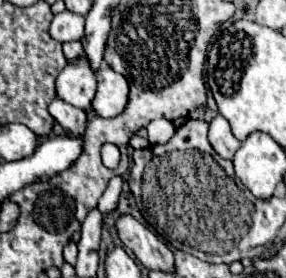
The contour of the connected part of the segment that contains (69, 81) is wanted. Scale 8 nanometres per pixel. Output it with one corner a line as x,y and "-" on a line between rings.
80,56
74,62
68,62
66,68
56,78
56,94
70,102
72,106
78,106
86,110
96,94
96,72
92,70
86,56

